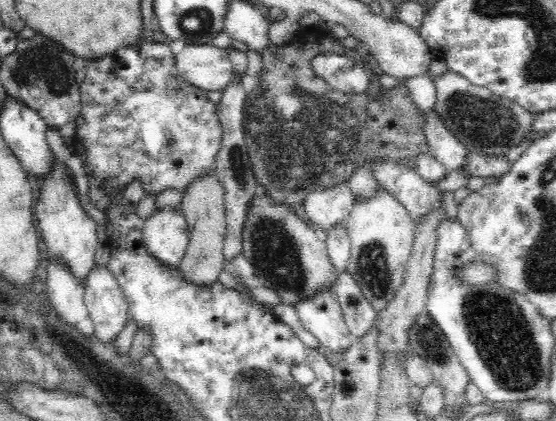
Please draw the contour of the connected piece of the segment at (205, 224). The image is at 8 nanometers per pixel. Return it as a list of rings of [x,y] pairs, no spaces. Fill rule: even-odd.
[[[215,170],[209,176],[203,176],[201,180],[195,180],[189,190],[183,194],[181,212],[187,220],[189,228],[189,248],[185,252],[185,258],[179,264],[179,272],[185,282],[197,288],[209,288],[217,282],[217,276],[223,272],[225,264],[225,190],[221,182],[215,176]]]

